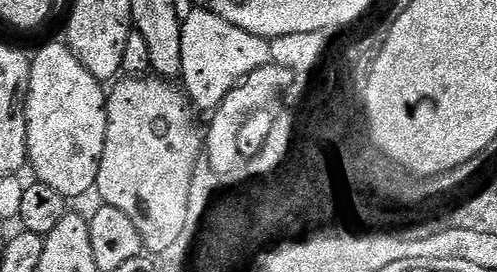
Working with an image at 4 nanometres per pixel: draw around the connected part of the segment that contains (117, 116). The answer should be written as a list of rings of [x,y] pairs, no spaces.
[[[124,76],[111,89],[106,94],[106,144],[94,190],[100,193],[103,205],[118,208],[134,220],[134,228],[144,237],[145,251],[159,256],[186,228],[191,177],[205,149],[205,139],[201,128],[196,127],[195,116],[188,111],[185,91],[175,81]]]

